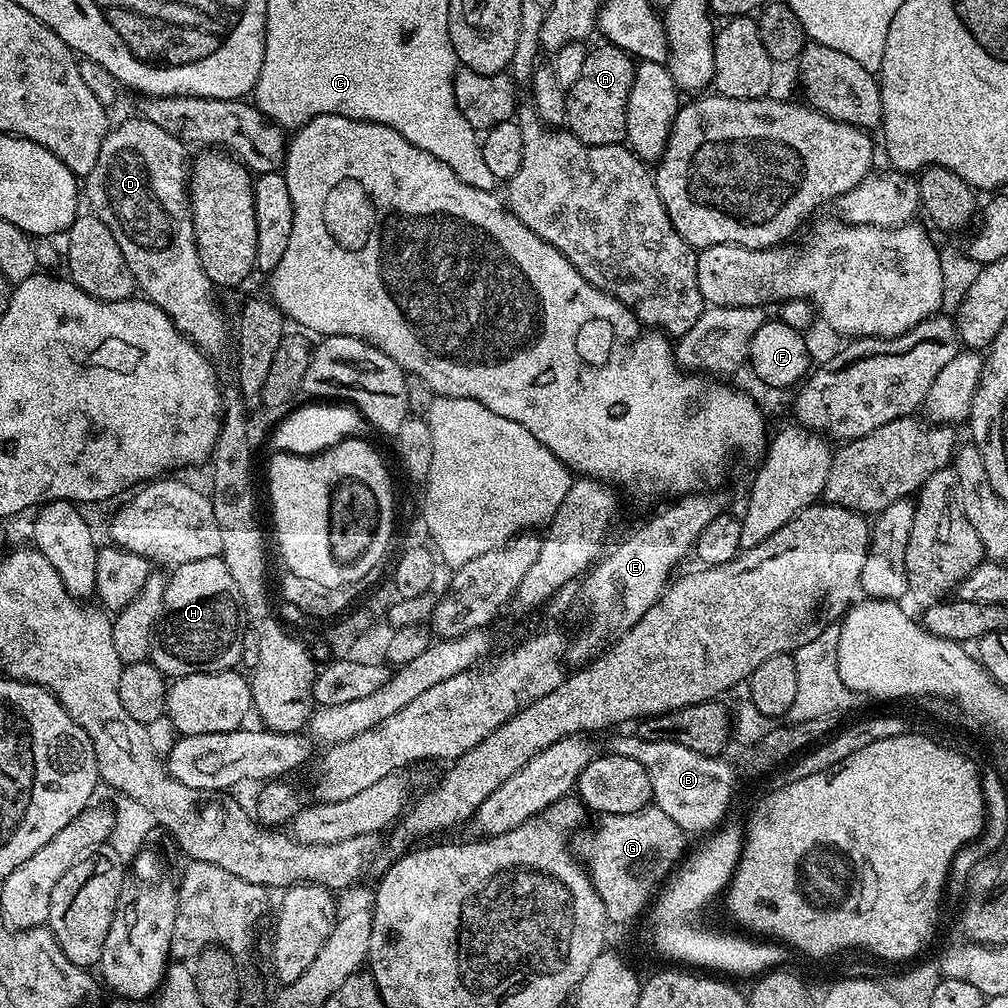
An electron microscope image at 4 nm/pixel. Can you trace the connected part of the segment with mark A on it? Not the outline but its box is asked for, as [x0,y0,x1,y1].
[566,46,636,146]

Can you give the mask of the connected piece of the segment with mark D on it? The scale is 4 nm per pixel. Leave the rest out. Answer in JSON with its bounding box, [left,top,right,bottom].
[84,116,226,356]

